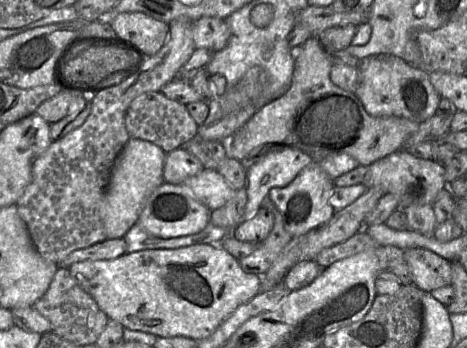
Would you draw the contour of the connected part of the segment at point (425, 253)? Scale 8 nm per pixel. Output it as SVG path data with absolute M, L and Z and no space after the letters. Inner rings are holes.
M420 247L408 248L404 250L403 259L409 267L416 287L420 290L431 292L451 285L451 261L435 252Z

